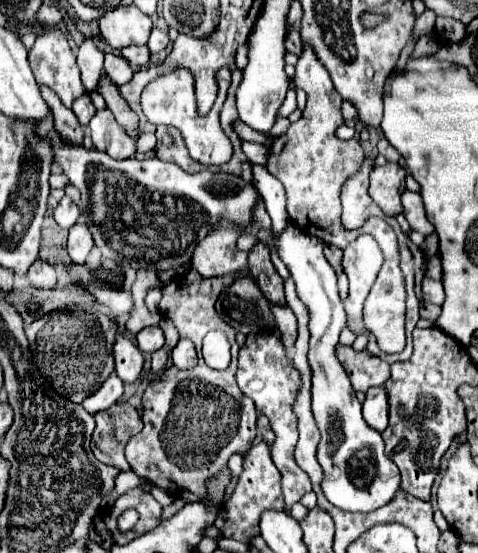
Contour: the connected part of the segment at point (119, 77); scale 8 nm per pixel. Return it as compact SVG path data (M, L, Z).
M112 52L104 54L104 72L110 76L110 80L116 86L122 86L122 84L130 82L130 78L132 78L130 64Z

